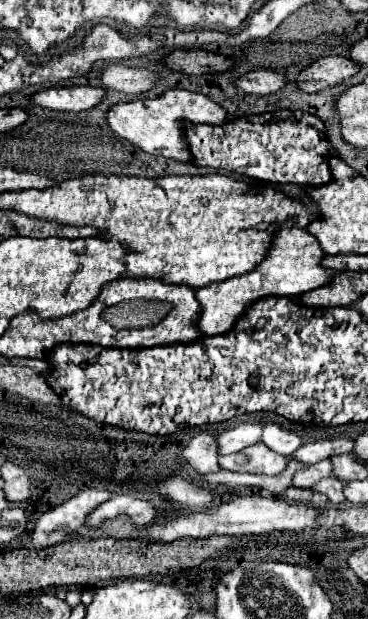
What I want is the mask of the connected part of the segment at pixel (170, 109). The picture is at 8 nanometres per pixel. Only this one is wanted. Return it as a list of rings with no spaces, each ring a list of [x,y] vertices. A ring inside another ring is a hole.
[[[169,88],[159,96],[137,98],[133,102],[117,102],[105,114],[107,126],[119,138],[125,138],[133,146],[139,146],[143,152],[175,158],[179,162],[189,162],[191,154],[187,152],[187,142],[185,142],[183,126],[181,126],[183,118],[193,124],[223,124],[229,116],[219,104],[215,104],[207,96],[181,90],[181,88]]]

